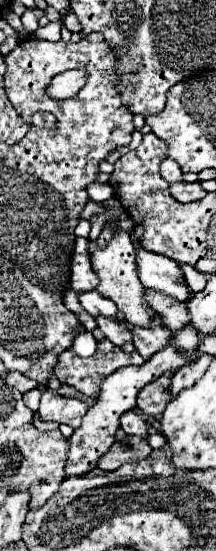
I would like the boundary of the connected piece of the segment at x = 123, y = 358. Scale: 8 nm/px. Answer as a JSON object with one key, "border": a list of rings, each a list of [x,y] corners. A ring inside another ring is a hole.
{"border":[[[104,338],[97,342],[96,352],[89,358],[79,358],[73,350],[65,350],[59,356],[59,366],[55,366],[55,374],[61,380],[61,384],[71,384],[81,394],[97,398],[97,392],[93,388],[95,386],[99,388],[103,378],[107,378],[109,374],[123,366],[141,366],[144,362],[137,352],[125,353]],[[69,360],[71,360],[71,378],[69,378]]]}

